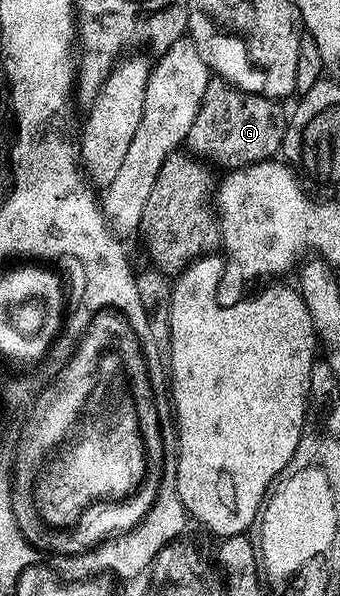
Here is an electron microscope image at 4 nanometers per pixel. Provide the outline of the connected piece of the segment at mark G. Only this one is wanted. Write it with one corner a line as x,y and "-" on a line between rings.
220,77
210,78
195,125
191,125
191,133
185,138
184,146
188,154
206,164
225,167
221,169
236,169
272,159
282,150
285,141
287,115
281,112
281,107
276,99
240,91

